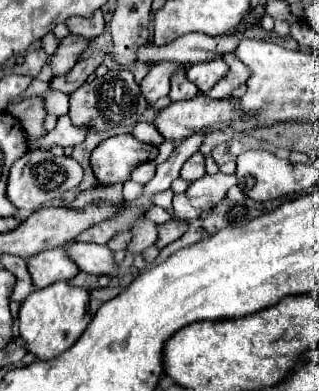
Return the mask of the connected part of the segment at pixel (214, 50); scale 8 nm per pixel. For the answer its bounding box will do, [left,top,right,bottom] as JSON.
[137,26,299,66]

